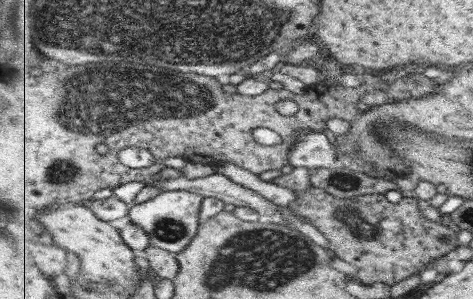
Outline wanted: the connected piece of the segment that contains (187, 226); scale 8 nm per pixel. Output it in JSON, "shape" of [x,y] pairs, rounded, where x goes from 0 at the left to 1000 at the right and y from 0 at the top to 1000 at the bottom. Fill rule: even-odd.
{"shape":[[[402,639],[338,642],[336,652],[307,679],[279,686],[273,706],[275,739],[311,773],[319,823],[338,826],[374,853],[408,816],[408,799],[416,793],[423,702],[433,666],[429,652]]]}

